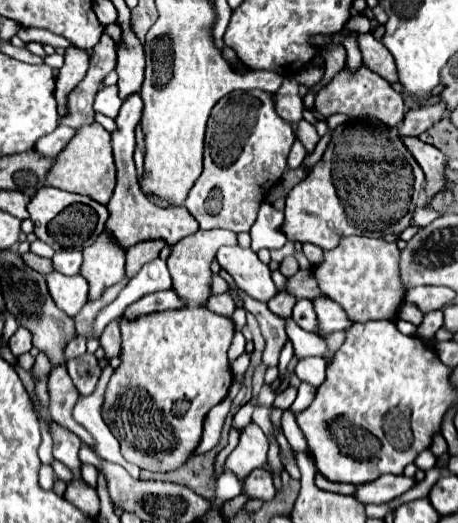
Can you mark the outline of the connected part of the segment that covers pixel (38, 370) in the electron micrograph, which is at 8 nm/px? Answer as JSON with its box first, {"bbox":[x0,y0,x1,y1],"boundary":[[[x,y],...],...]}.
{"bbox":[33,352,51,379],"boundary":[[[43,352],[37,355],[33,367],[35,367],[35,377],[37,377],[37,379],[39,379],[39,377],[49,377],[49,373],[51,373],[51,363],[49,363],[47,355]]]}

